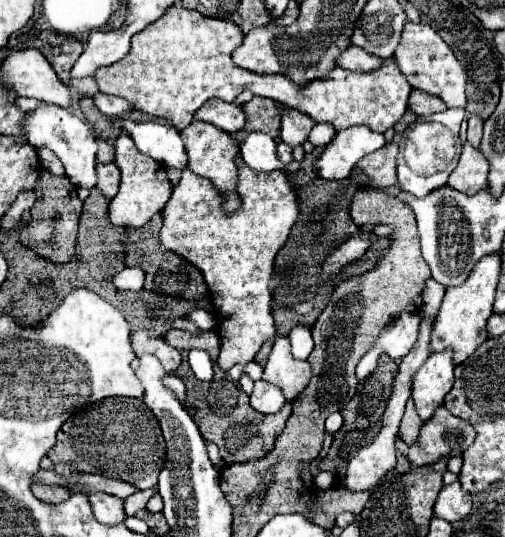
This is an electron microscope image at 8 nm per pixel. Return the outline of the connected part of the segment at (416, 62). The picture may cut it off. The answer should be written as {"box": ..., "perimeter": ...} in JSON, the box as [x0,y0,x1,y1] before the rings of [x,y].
{"box":[396,22,468,108],"perimeter":[[[408,22],[402,32],[402,40],[396,48],[396,64],[400,72],[406,76],[406,80],[412,84],[412,88],[424,90],[428,94],[440,96],[448,108],[466,108],[466,82],[468,76],[462,68],[462,64],[456,60],[452,48],[426,24],[412,24]]]}

